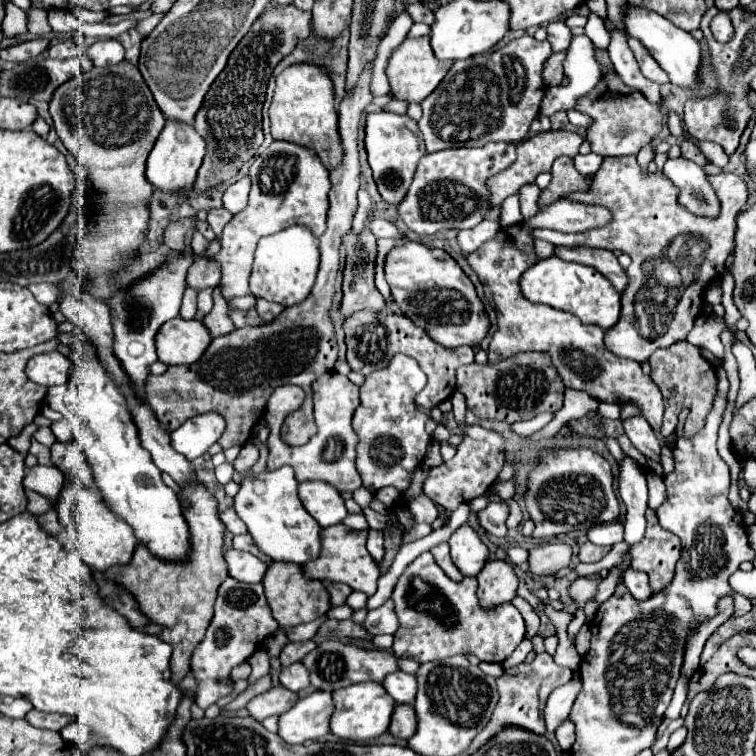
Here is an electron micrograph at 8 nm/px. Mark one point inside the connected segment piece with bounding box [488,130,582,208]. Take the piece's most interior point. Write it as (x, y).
(536, 154)

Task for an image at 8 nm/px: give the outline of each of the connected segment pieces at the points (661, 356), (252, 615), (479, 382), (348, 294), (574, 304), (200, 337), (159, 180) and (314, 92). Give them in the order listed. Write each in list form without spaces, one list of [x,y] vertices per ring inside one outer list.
[[[686,340],[676,342],[670,348],[658,348],[650,356],[650,366],[652,366],[652,380],[658,384],[664,396],[664,424],[660,434],[664,438],[674,434],[674,428],[678,424],[678,414],[684,408],[691,409],[687,421],[685,422],[683,436],[691,438],[698,433],[703,427],[707,414],[712,406],[712,398],[716,392],[716,372],[710,362],[706,362],[700,356],[700,348],[688,344]]]
[[[230,576],[222,582],[214,604],[214,618],[210,620],[204,640],[196,646],[190,658],[190,668],[198,678],[196,702],[200,708],[208,708],[216,700],[232,692],[230,670],[236,664],[248,660],[256,652],[260,642],[264,642],[264,638],[268,638],[270,632],[276,628],[278,628],[278,622],[274,622],[272,618],[272,610],[266,602],[262,584],[246,584]]]
[[[520,352],[508,360],[502,360],[500,364],[482,364],[478,366],[476,362],[458,368],[458,386],[456,386],[464,396],[468,408],[478,416],[478,418],[492,418],[492,420],[508,420],[508,422],[520,422],[520,420],[530,420],[540,412],[556,412],[564,404],[564,384],[558,372],[554,370],[550,356],[544,352]]]
[[[372,204],[366,224],[360,234],[354,234],[354,230],[350,230],[350,234],[346,234],[346,242],[344,242],[346,260],[344,260],[344,270],[342,270],[342,302],[340,302],[342,316],[350,316],[358,310],[382,310],[386,306],[386,300],[374,286],[374,262],[376,262],[378,242],[376,242],[376,236],[370,234],[370,228],[368,228],[370,220],[374,218],[374,210],[376,210],[376,206]]]
[[[552,256],[552,258],[540,260],[534,266],[530,266],[522,274],[520,286],[522,286],[522,294],[530,302],[548,304],[548,306],[572,312],[578,318],[582,318],[584,324],[596,324],[608,330],[620,320],[620,294],[598,270],[590,266],[566,262],[558,256]]]
[[[174,318],[158,330],[156,336],[156,348],[158,348],[158,360],[164,364],[194,364],[204,352],[206,346],[210,346],[212,336],[210,330],[200,320],[184,320]]]
[[[166,120],[166,126],[160,132],[160,136],[146,160],[146,178],[160,192],[182,196],[192,190],[196,172],[202,164],[202,158],[204,158],[204,142],[198,136],[198,132],[190,124]]]
[[[310,62],[292,64],[276,78],[276,90],[270,104],[270,122],[274,140],[296,142],[316,150],[322,164],[332,170],[342,162],[342,146],[338,138],[338,112],[334,106],[334,82],[326,68]]]

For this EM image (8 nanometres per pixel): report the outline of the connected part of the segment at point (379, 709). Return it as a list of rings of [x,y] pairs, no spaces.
[[[362,682],[354,686],[346,686],[342,690],[334,692],[334,716],[330,720],[330,730],[340,740],[352,740],[352,742],[368,742],[384,734],[390,726],[390,716],[396,706],[394,698],[386,694],[382,684],[376,682]]]

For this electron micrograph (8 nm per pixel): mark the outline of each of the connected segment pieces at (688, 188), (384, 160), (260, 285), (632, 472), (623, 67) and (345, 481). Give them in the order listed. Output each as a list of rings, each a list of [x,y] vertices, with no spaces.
[[[674,158],[666,160],[662,174],[672,180],[672,184],[680,190],[678,192],[678,204],[692,214],[716,218],[720,214],[720,202],[714,192],[714,188],[708,182],[708,174],[694,162],[686,158]]]
[[[390,112],[368,114],[366,116],[366,150],[368,150],[368,162],[372,166],[374,180],[378,184],[378,192],[382,200],[390,204],[400,204],[408,192],[408,186],[412,184],[412,176],[416,172],[420,158],[426,154],[418,124],[406,114],[404,116],[390,114]]]
[[[290,226],[278,234],[264,236],[258,240],[250,276],[250,292],[258,298],[278,302],[282,306],[298,304],[310,294],[316,280],[318,264],[318,238],[310,230],[306,230],[306,226]]]
[[[624,458],[618,474],[618,492],[626,506],[626,524],[624,524],[624,542],[628,548],[644,538],[646,518],[644,512],[648,508],[648,488],[646,476],[638,468],[632,458]]]
[[[614,28],[610,30],[608,54],[610,54],[610,60],[614,64],[614,70],[624,80],[624,84],[644,92],[644,96],[650,98],[650,102],[658,102],[660,100],[660,86],[650,82],[648,78],[644,78],[642,72],[638,70],[638,64],[636,64],[632,52],[628,50],[626,34],[622,34],[622,32],[614,30]]]
[[[338,372],[322,374],[322,378],[318,378],[318,382],[314,382],[312,388],[314,388],[314,416],[316,416],[318,434],[314,438],[310,438],[304,446],[292,448],[280,440],[280,424],[274,424],[274,418],[272,418],[274,400],[268,400],[266,414],[264,414],[264,418],[268,422],[268,430],[270,430],[268,470],[278,470],[280,466],[288,464],[294,468],[298,482],[322,480],[322,482],[332,484],[340,492],[342,490],[354,492],[356,488],[362,486],[360,474],[356,470],[356,440],[358,438],[352,430],[352,414],[360,406],[360,390],[356,384],[352,384],[346,376],[342,376]]]

